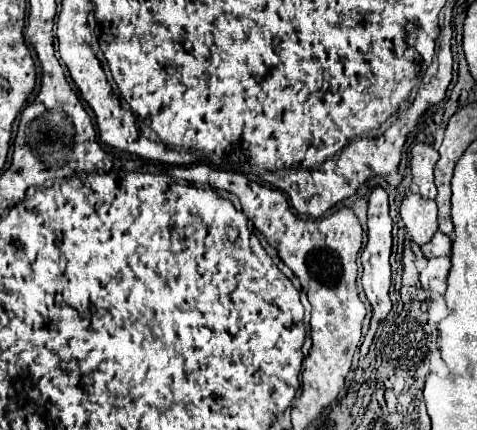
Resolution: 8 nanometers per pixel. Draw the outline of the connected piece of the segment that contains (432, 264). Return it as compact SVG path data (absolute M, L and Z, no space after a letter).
M433 257L433 259L429 259L427 267L419 273L421 287L423 287L423 289L429 289L431 279L445 281L445 279L447 279L447 273L449 273L449 269L451 269L451 259L449 259L449 257Z

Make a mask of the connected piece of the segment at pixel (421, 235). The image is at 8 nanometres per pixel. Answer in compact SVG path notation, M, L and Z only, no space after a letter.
M411 193L403 199L399 209L401 221L409 231L409 237L419 247L429 243L437 231L437 205L435 201L423 199L417 193Z

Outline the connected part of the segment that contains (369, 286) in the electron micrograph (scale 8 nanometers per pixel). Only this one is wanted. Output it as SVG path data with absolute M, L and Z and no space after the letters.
M377 187L373 189L373 193L369 195L369 211L367 211L367 245L361 251L361 265L363 265L363 291L373 307L373 317L371 317L371 327L369 333L365 335L365 341L361 343L361 357L367 355L367 349L373 341L373 335L379 327L379 323L387 317L387 313L391 311L391 299L389 297L389 289L391 287L391 229L393 229L393 221L389 217L389 203L387 203L387 193L385 189Z

